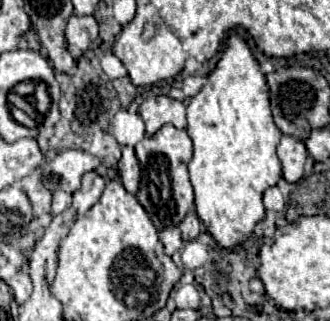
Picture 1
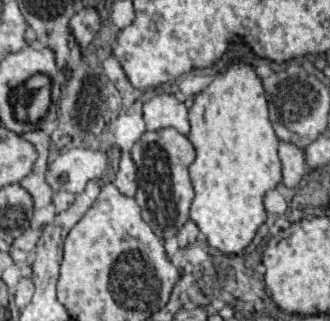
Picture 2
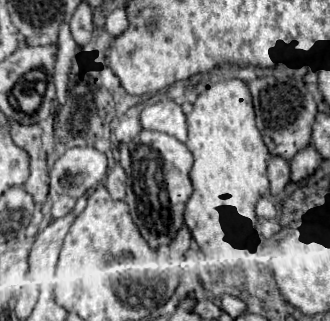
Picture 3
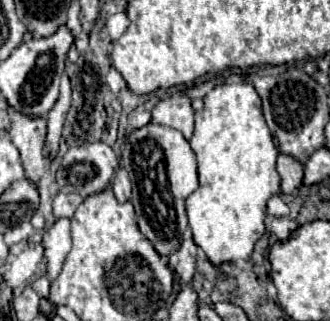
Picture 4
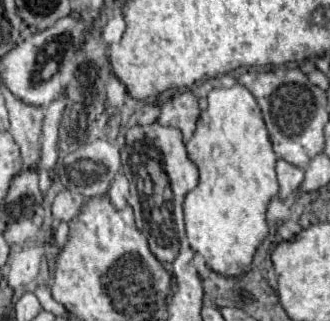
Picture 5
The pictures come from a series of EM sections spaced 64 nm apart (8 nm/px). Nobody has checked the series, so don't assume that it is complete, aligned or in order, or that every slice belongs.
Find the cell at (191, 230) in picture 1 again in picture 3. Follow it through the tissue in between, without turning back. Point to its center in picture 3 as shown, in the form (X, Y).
(179, 248)

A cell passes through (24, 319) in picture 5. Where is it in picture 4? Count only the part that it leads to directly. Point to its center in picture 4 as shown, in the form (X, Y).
(27, 307)

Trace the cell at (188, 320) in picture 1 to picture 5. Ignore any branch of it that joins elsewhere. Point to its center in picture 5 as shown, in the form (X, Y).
(213, 317)

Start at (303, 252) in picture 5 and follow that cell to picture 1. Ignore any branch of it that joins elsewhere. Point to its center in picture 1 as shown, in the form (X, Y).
(310, 264)

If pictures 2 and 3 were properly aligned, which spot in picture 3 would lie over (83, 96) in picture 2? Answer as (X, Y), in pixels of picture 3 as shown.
(78, 98)

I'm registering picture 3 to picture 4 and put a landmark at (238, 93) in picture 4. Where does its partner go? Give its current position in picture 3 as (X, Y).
(230, 96)

